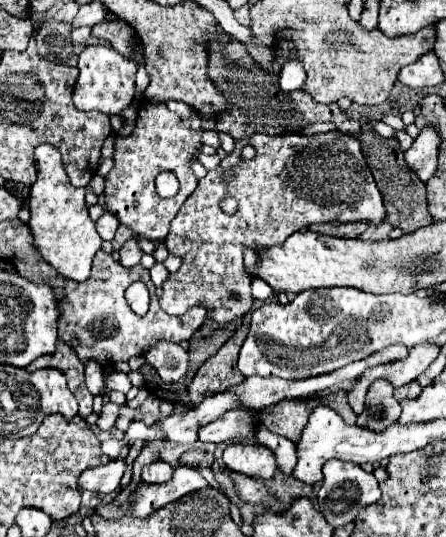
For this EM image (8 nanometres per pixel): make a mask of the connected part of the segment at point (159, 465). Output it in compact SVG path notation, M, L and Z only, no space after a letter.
M153 462L143 468L141 480L145 484L163 484L171 480L171 476L173 476L173 466L169 466L167 462Z

